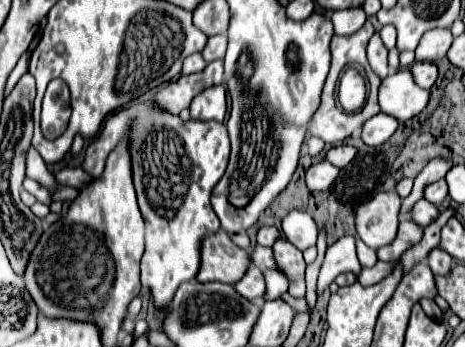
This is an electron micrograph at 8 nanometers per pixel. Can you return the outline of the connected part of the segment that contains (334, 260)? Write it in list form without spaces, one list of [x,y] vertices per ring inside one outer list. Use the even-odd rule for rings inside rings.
[[[342,237],[326,249],[326,257],[322,261],[318,283],[316,283],[316,295],[318,297],[336,279],[336,275],[340,275],[344,271],[354,271],[356,275],[360,273],[362,267],[358,263],[358,259],[354,259],[356,257],[354,241],[356,241],[354,237]]]

